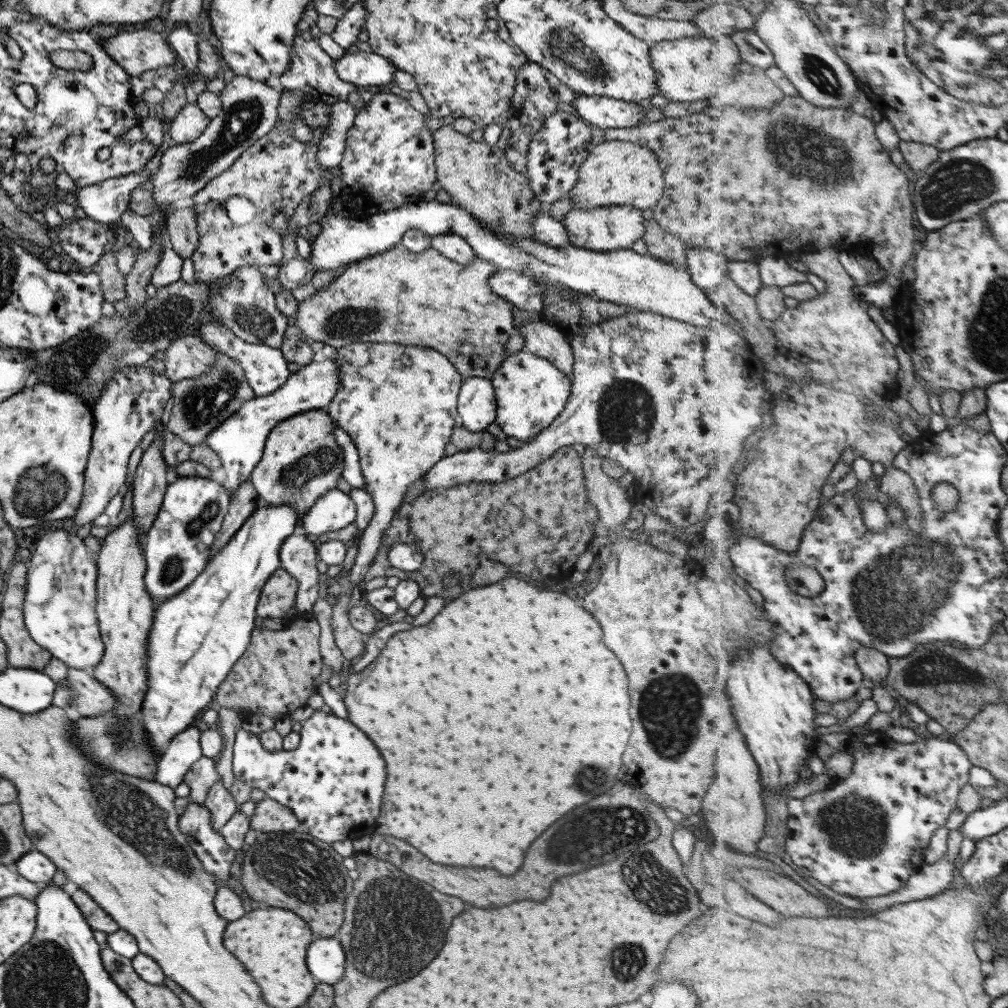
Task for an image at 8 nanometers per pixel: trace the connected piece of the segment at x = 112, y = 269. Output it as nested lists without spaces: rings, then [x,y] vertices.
[[[106,252],[98,263],[92,267],[92,271],[98,274],[103,294],[108,300],[120,299],[126,295],[125,277],[117,268],[115,253]]]

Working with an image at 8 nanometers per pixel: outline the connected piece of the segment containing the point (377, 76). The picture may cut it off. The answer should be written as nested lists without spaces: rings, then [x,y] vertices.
[[[374,51],[345,52],[344,56],[335,59],[336,74],[344,82],[356,85],[359,89],[370,86],[383,88],[393,82],[396,69],[396,65]]]

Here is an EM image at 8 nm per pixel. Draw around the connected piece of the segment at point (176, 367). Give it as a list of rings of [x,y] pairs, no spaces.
[[[182,336],[165,350],[165,375],[172,381],[204,376],[215,363],[215,350],[200,336]]]

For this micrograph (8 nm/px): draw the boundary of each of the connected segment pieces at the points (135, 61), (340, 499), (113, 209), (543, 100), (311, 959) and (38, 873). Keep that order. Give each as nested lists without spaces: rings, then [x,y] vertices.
[[[154,29],[122,30],[120,34],[106,38],[103,47],[131,77],[160,66],[181,69],[179,58],[166,35]]]
[[[338,488],[332,489],[319,496],[303,516],[303,532],[301,534],[311,539],[317,538],[325,532],[346,528],[355,520],[355,502],[349,493],[344,493]]]
[[[142,169],[140,172],[77,188],[76,202],[84,210],[87,218],[98,223],[116,223],[130,206],[130,193],[148,176],[150,173]]]
[[[527,60],[519,68],[511,100],[510,118],[506,122],[506,126],[510,128],[511,132],[508,144],[503,149],[505,157],[514,170],[525,174],[527,171],[527,154],[532,137],[542,128],[543,122],[548,117],[558,112],[557,104],[560,102],[571,104],[576,95],[579,93],[567,87],[556,75],[539,64]]]
[[[336,936],[314,938],[308,946],[306,964],[315,984],[335,985],[344,976],[346,955]]]
[[[33,848],[24,853],[14,864],[14,870],[20,876],[27,878],[33,883],[50,883],[57,866],[44,853]]]

